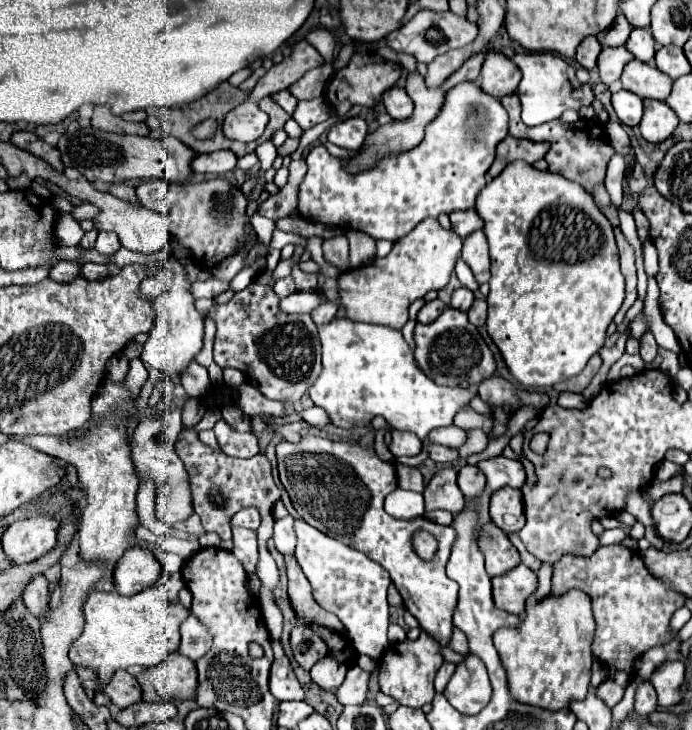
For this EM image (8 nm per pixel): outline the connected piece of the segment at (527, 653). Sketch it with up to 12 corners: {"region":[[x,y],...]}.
{"region":[[582,590],[526,600],[494,632],[510,694],[586,698],[594,614]]}

